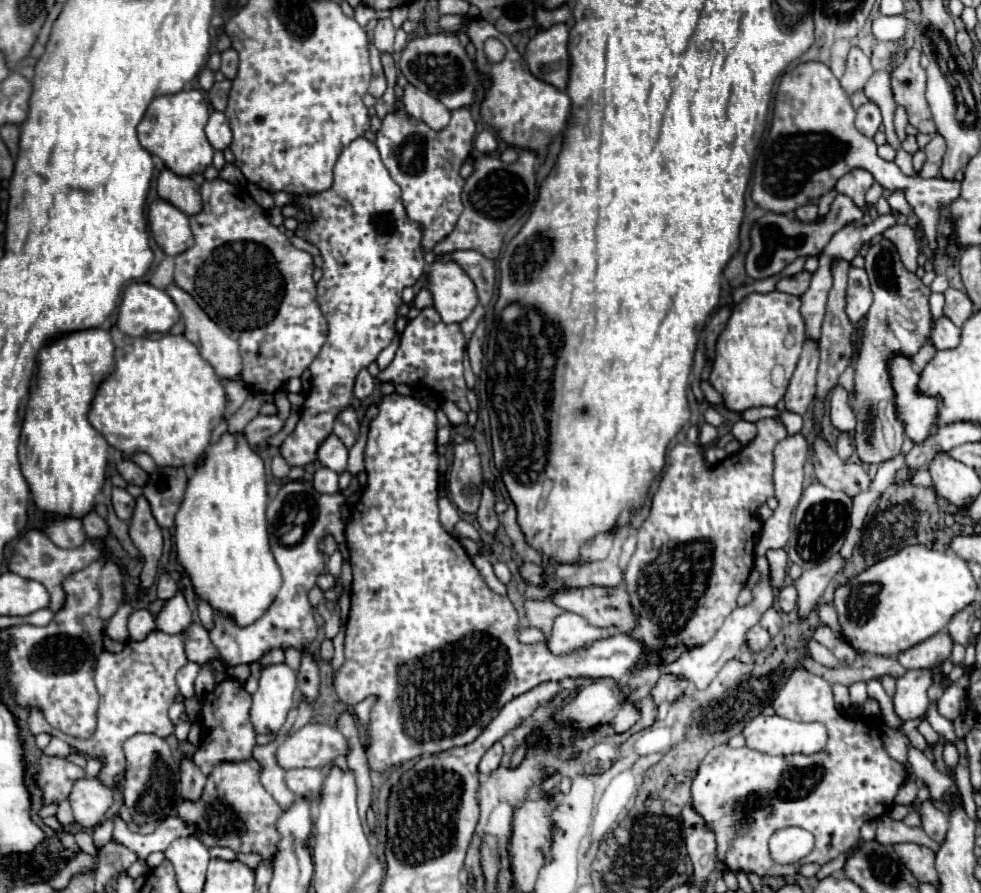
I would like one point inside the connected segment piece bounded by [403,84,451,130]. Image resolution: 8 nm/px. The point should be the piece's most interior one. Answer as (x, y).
(417, 103)

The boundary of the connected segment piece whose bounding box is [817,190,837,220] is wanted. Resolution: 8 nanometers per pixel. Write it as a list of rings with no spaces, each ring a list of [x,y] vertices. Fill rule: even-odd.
[[[831,190],[829,194],[825,194],[825,196],[821,196],[819,198],[819,202],[817,202],[817,208],[819,208],[819,218],[817,220],[823,220],[825,218],[825,214],[829,212],[829,206],[831,206],[831,202],[833,202],[833,198],[837,196],[837,192],[835,190]]]

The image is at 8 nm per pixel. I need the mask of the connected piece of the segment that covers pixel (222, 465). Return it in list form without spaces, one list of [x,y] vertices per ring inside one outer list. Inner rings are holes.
[[[223,434],[219,444],[209,446],[205,454],[205,464],[191,476],[185,500],[175,516],[175,550],[177,562],[189,574],[191,586],[197,598],[211,604],[219,614],[235,620],[239,626],[253,624],[259,616],[267,612],[281,588],[281,572],[269,548],[267,534],[267,508],[269,496],[265,488],[265,466],[259,454],[247,444],[243,434]]]

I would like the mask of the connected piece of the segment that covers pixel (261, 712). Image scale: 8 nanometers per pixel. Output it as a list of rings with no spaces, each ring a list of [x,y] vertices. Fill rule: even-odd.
[[[275,664],[261,672],[259,688],[253,694],[253,704],[251,704],[251,724],[257,734],[277,734],[279,732],[279,728],[283,726],[293,706],[295,688],[297,688],[297,676],[287,664]]]

